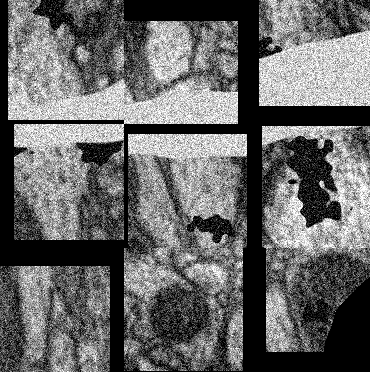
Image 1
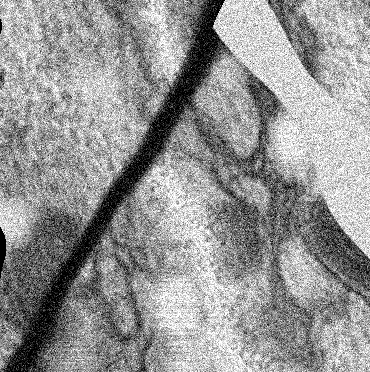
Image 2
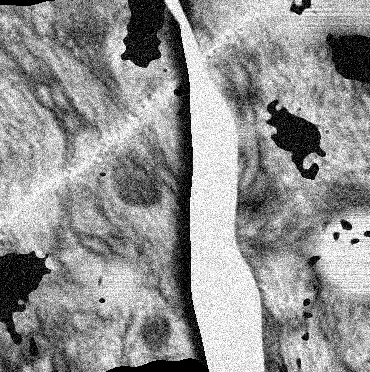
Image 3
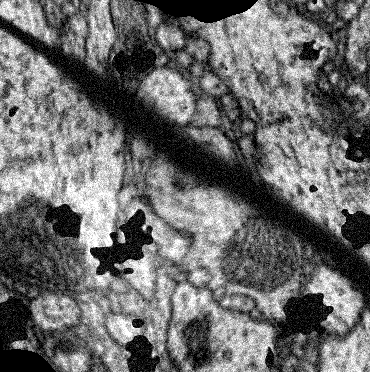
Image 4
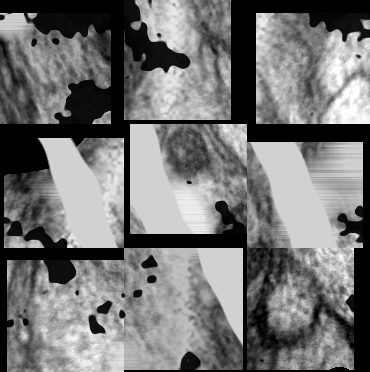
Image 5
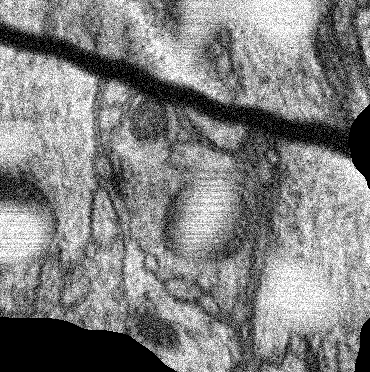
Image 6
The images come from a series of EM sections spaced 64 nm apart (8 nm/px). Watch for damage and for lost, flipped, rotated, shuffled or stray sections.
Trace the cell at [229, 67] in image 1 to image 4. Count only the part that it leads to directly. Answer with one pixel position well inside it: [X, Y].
[213, 85]

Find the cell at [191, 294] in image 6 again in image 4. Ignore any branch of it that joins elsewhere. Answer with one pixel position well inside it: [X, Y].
[238, 302]

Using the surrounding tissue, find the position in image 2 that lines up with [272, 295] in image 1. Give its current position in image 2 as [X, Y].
[292, 238]

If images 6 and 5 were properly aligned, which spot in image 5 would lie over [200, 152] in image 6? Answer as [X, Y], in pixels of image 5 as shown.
[240, 181]

